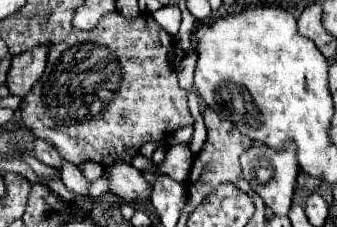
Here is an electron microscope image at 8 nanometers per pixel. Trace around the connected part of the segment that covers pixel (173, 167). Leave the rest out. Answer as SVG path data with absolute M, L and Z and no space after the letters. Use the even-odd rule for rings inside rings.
M172 145L166 151L166 159L160 165L154 165L152 169L144 169L142 175L148 181L148 187L152 189L158 175L170 175L170 179L184 183L192 167L192 153L188 145Z

